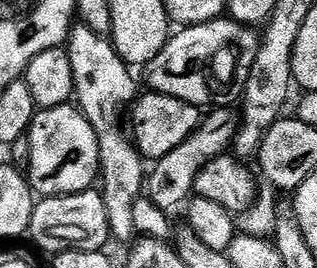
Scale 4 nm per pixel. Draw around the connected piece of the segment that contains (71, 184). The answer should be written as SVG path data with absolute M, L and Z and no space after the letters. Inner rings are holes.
M73 104L57 105L51 109L44 109L34 114L34 122L30 125L30 167L28 180L30 188L35 194L42 197L63 197L73 193L84 193L91 188L90 185L99 180L98 167L98 140L96 131L88 123L88 119Z

